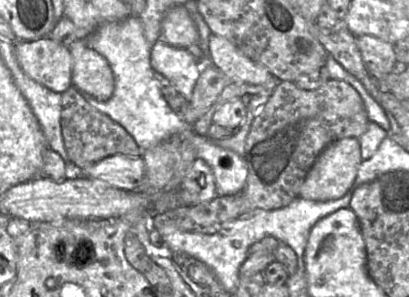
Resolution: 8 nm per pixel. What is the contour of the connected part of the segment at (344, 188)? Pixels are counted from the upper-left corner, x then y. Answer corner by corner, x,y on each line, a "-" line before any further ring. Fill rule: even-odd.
348,137
330,143
319,154
300,189
299,198
330,201
343,197
353,185
362,162
359,138

